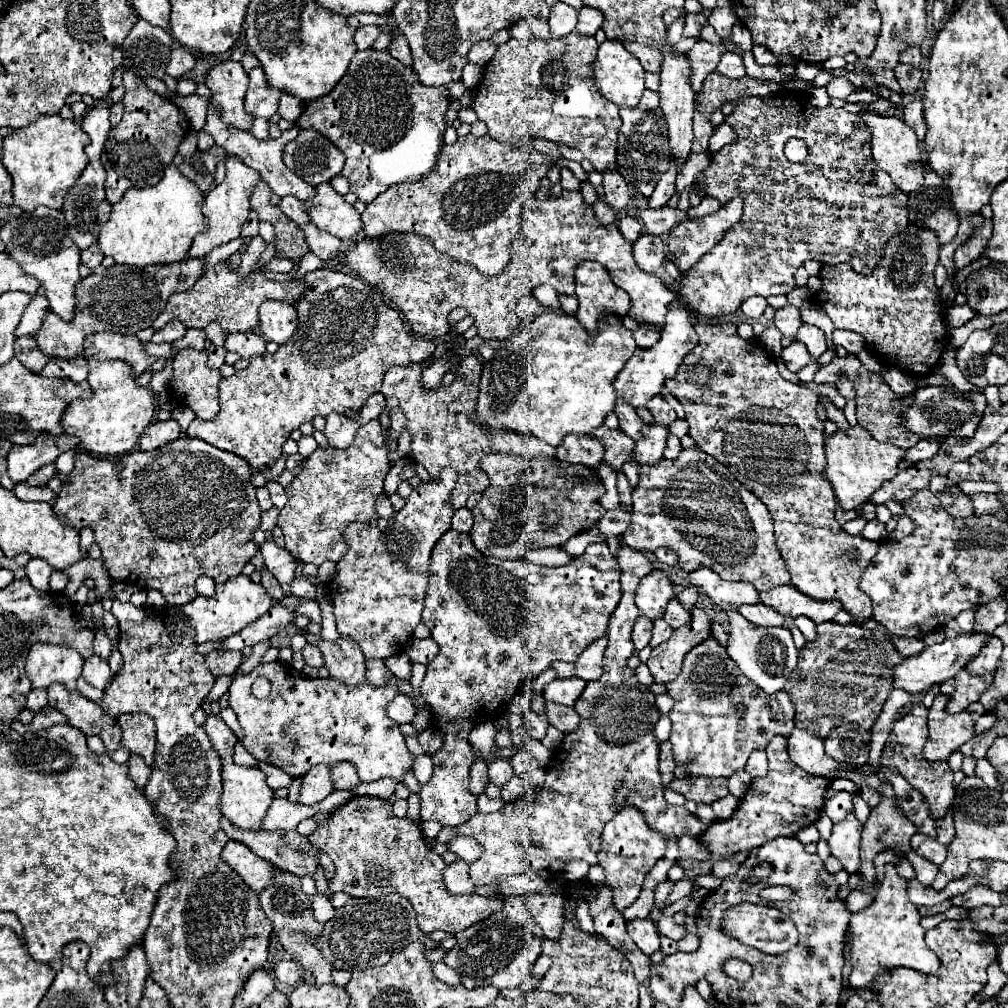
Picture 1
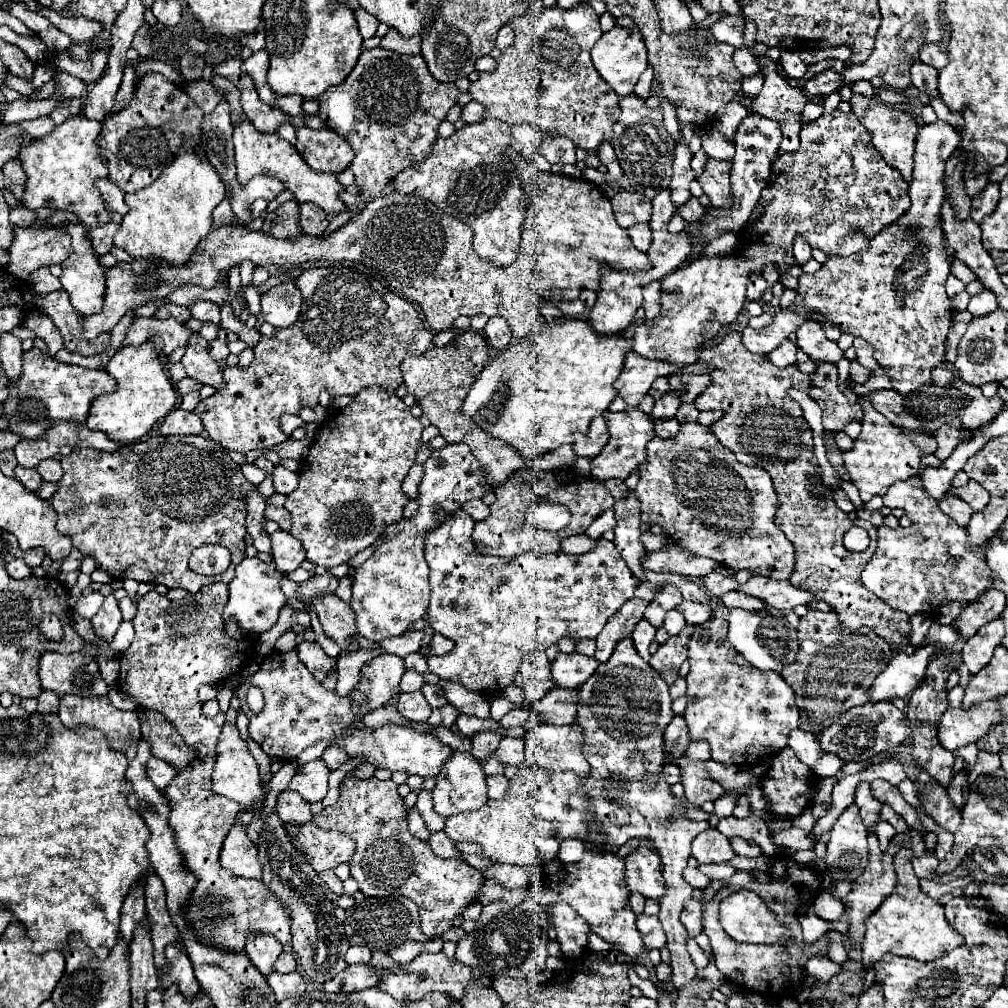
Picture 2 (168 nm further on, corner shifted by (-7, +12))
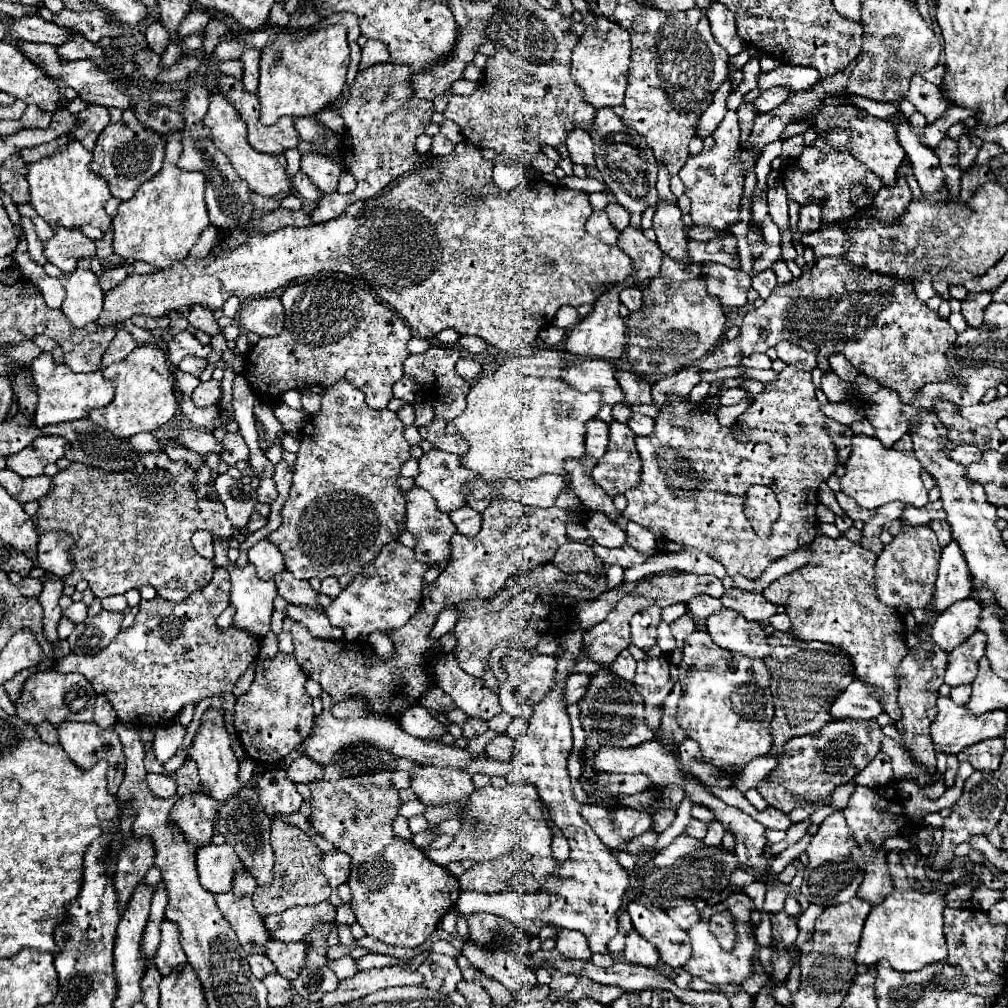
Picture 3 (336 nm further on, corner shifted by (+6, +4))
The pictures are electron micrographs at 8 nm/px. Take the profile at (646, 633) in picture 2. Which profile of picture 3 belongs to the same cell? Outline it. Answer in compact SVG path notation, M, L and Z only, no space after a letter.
M623 649L623 651L617 655L617 659L609 665L609 669L611 669L617 677L633 681L633 675L635 675L635 659L633 659L633 655L629 653L629 649Z

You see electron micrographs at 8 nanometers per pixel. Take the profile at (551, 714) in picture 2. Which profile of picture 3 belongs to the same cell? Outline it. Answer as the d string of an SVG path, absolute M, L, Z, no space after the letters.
M569 675L569 681L565 681L563 685L567 705L573 705L581 699L581 695L585 693L585 683L589 683L589 675Z

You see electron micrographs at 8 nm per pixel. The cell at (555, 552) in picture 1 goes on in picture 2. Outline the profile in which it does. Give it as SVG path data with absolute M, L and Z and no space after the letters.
M574 535L574 537L566 537L562 539L562 551L564 553L574 553L574 555L580 555L580 553L586 553L586 551L592 551L596 547L596 541L590 539L588 535Z

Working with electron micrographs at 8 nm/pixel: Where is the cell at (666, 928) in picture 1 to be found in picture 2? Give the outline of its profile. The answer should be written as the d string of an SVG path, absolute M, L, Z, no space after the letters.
M690 899L686 903L686 907L682 909L680 921L686 927L690 937L696 937L702 931L702 911L704 911L704 907L702 907L702 903L698 899Z

